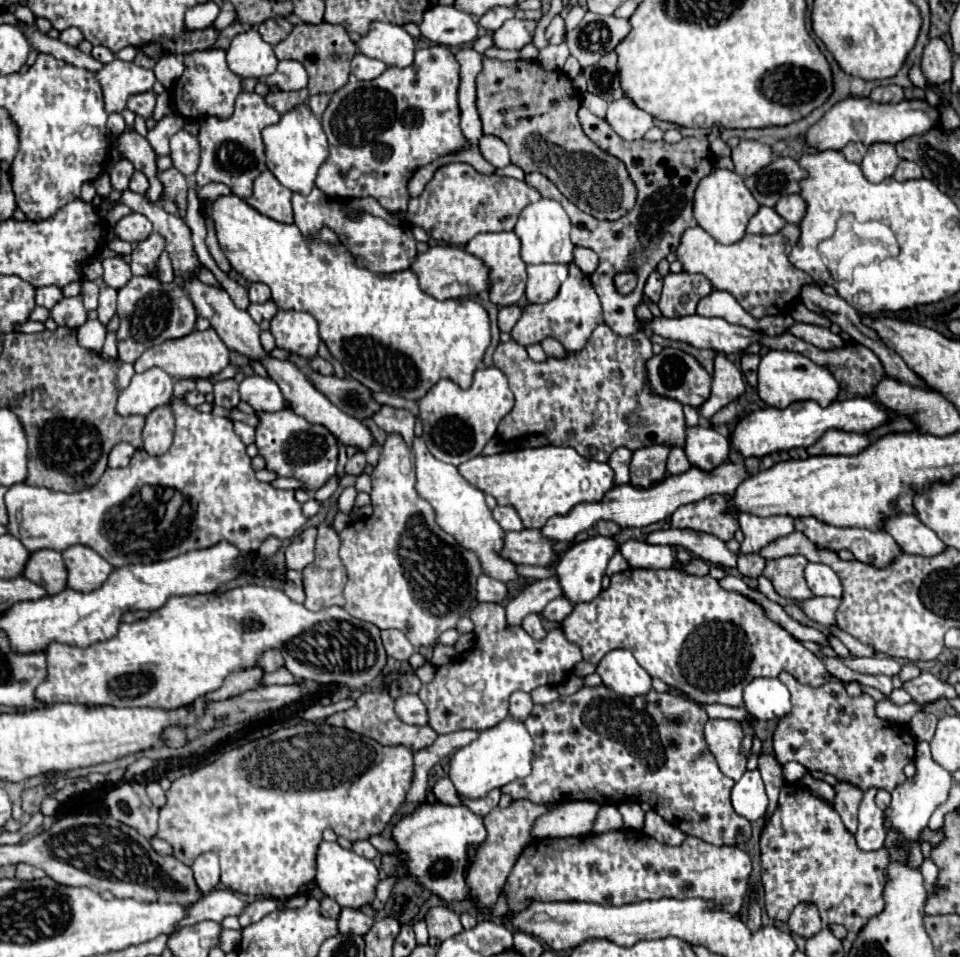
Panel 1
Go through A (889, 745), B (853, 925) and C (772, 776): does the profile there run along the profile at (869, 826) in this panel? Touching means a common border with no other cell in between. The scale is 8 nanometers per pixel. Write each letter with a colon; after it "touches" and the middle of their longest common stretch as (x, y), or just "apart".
A: touches (869, 789)
B: touches (862, 849)
C: apart

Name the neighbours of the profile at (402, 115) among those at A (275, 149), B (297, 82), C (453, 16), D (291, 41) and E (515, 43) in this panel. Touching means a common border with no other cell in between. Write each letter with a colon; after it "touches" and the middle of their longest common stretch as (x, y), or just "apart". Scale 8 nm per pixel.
A: touches (328, 150)
B: apart
C: touches (439, 44)
D: touches (340, 87)
E: apart

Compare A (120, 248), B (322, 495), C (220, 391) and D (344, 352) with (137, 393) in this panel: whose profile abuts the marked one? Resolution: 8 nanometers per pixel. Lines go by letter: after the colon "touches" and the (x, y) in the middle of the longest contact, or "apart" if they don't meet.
A: apart
B: apart
C: apart
D: apart

